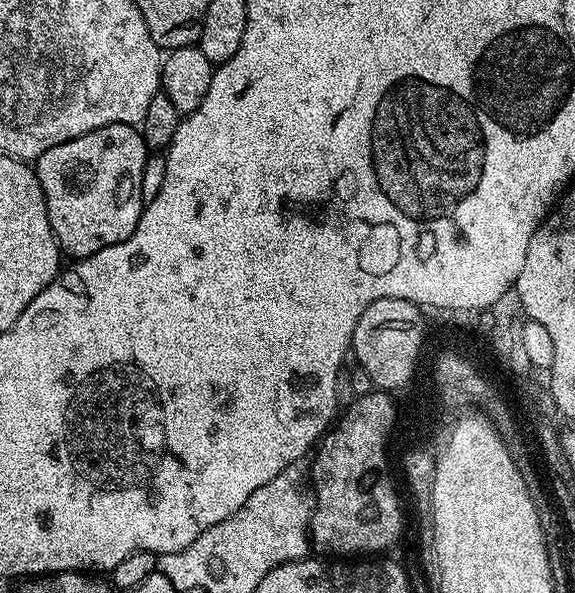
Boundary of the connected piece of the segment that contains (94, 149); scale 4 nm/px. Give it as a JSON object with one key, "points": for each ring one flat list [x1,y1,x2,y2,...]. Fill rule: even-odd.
{"points":[[116,121,113,125,103,125,94,131,90,131,86,135,78,135,69,141,63,141,57,145,51,145,49,149,42,151,42,155,36,158,34,168,36,170,36,178,44,192,46,199,46,211,50,219,50,227,56,236,56,242,60,244,61,250,65,254,68,253,72,259,83,259,94,255,98,251,102,251,106,247,110,247,114,243,122,243,125,239,132,234,138,227,138,219,144,214,144,203,142,199,142,177,144,164,146,164,150,150,144,143,144,134,137,126,126,125,123,121]]}

